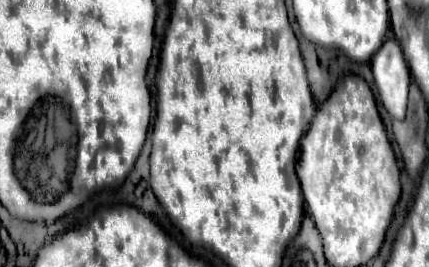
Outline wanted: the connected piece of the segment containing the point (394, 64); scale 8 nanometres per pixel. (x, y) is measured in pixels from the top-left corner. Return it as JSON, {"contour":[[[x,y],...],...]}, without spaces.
{"contour":[[[387,38],[371,60],[379,100],[395,120],[407,114],[407,96],[411,72],[403,58],[403,50],[395,38]]]}

